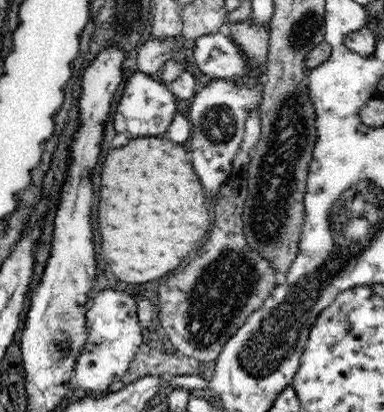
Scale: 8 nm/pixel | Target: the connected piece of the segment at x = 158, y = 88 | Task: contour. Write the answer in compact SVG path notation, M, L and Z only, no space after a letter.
M137 71L126 82L114 115L113 125L116 132L128 132L128 138L158 137L164 134L172 117L178 113L177 98L170 92L168 85L158 76L150 76Z

